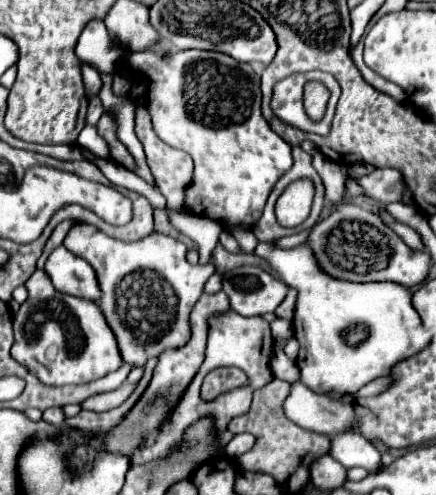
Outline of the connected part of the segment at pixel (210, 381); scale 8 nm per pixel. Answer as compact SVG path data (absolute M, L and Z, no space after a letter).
M218 368L218 370L212 370L204 378L200 396L206 402L210 402L210 400L216 400L220 394L226 394L226 392L240 388L240 386L248 386L248 378L242 370L238 370L238 368Z

